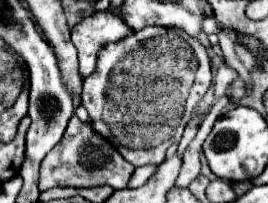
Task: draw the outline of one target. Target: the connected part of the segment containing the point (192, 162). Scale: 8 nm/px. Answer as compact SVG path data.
M201 125L199 127L199 133L197 137L191 141L191 145L187 147L185 151L185 159L183 159L183 169L179 173L179 179L175 185L179 187L189 187L189 183L199 175L199 149L201 149L201 143L205 141L205 137L209 135L211 127L207 125Z

